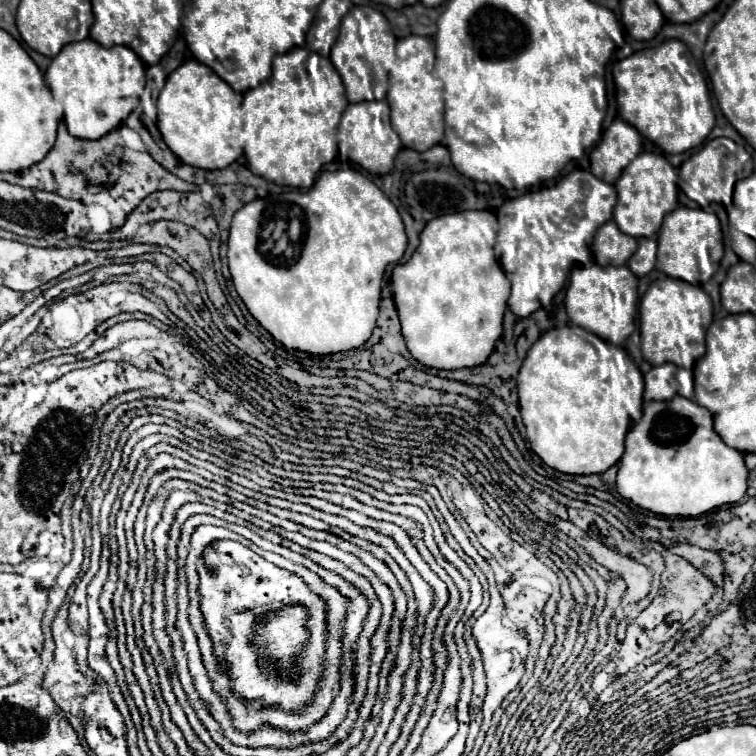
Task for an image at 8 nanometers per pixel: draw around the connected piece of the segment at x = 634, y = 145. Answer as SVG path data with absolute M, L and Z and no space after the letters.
M617 118L601 136L599 144L591 150L591 172L601 180L613 184L619 178L619 172L641 152L641 136L627 124Z

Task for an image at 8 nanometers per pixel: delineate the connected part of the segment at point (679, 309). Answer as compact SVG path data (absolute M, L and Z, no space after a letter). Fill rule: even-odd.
M663 278L655 280L639 306L639 330L641 330L641 352L653 366L671 362L681 368L693 368L693 364L705 352L705 332L713 318L711 298L701 286L687 284L685 280Z

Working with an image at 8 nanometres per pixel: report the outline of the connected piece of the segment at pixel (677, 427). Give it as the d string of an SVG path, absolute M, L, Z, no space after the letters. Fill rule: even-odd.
M675 396L663 402L645 402L643 416L625 438L625 454L619 460L617 492L653 514L661 516L699 516L725 504L737 504L747 492L747 466L743 454L729 448L713 428L713 416L695 400Z

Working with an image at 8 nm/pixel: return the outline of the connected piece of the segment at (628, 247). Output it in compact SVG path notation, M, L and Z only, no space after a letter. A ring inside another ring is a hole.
M613 220L603 224L597 230L593 246L591 246L599 266L623 266L627 264L635 248L637 248L637 240L633 236L619 232Z

